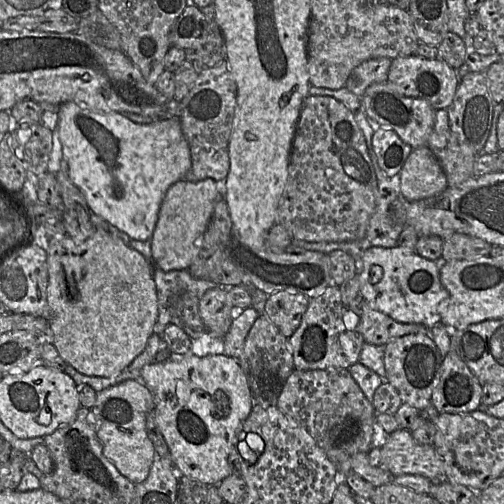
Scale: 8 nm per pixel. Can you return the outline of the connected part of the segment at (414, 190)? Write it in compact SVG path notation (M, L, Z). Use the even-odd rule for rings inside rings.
M427 146L414 148L400 173L401 195L407 201L418 201L442 193L447 187L446 175Z

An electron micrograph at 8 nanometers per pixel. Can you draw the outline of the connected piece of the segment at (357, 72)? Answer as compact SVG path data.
M388 58L364 61L351 72L345 87L361 98L369 86L387 81L391 62Z

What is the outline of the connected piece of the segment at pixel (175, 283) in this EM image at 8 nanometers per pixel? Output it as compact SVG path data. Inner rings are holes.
M156 267L153 280L158 301L158 317L154 326L154 334L161 337L166 327L171 323L170 306L175 303L178 295L193 293L201 299L207 291L219 287L219 284L211 280L194 278L188 270L166 272Z

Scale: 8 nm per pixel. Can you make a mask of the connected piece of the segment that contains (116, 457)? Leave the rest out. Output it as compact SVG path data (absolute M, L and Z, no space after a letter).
M126 380L98 392L91 409L103 455L133 484L148 477L155 458L153 444L146 432L146 416L153 409L151 391L136 380Z

